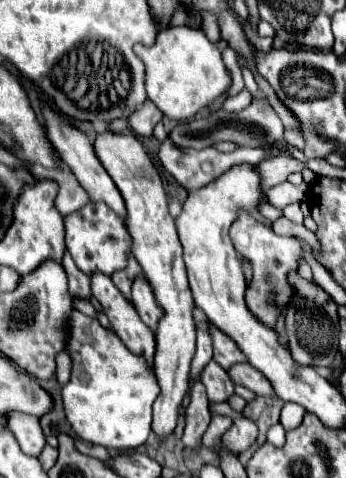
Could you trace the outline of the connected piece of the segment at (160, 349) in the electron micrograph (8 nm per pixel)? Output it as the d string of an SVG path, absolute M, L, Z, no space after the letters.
M103 130L97 134L93 142L95 152L105 166L107 174L113 178L115 186L119 188L125 206L127 206L127 228L133 236L133 256L141 264L147 282L155 294L163 316L159 320L157 338L157 352L155 352L155 376L161 388L153 404L153 432L161 438L173 434L177 426L177 412L183 404L183 396L187 394L187 380L189 380L189 366L195 354L195 320L193 320L193 298L187 284L187 272L183 266L183 250L175 230L175 220L171 220L167 210L167 196L161 182L157 168L151 164L143 144L133 136L111 134Z

